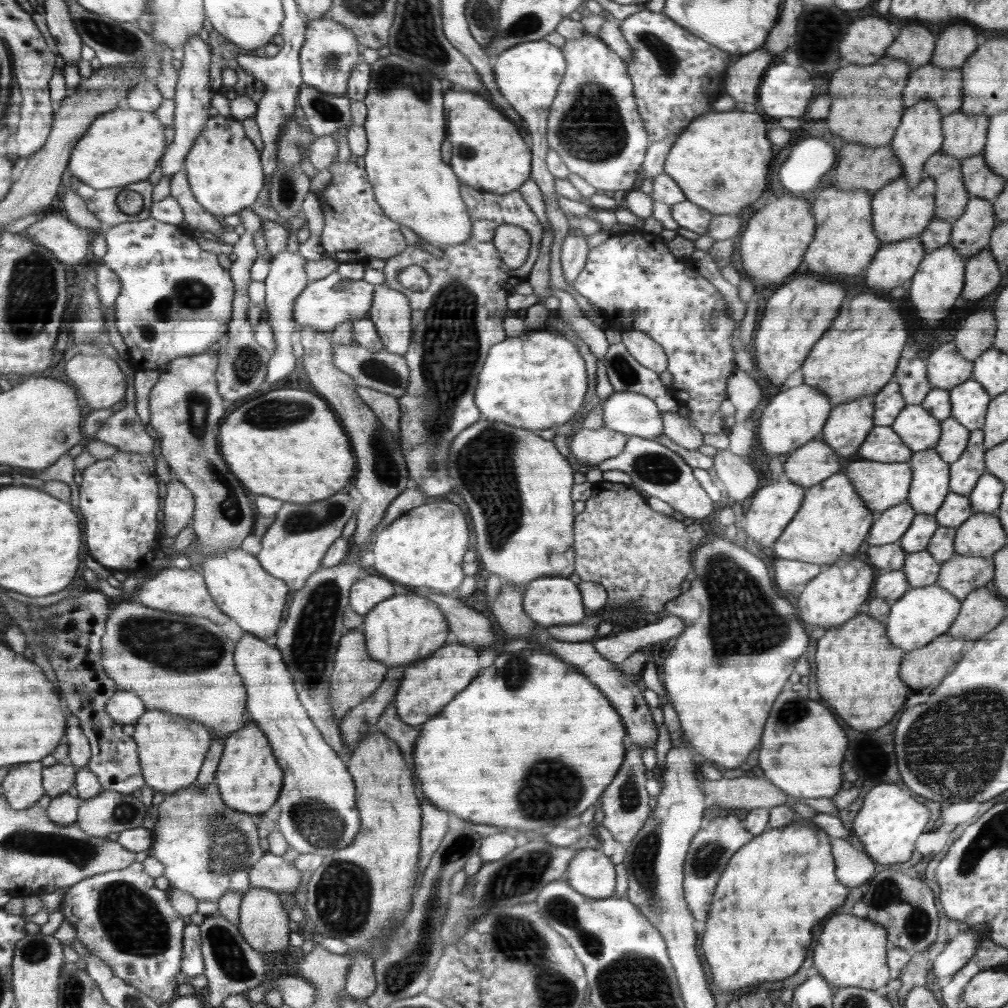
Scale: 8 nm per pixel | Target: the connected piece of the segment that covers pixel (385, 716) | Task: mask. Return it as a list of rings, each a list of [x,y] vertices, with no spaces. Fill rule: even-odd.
[[[395,700],[384,709],[373,731],[377,731],[397,741],[401,751],[405,752],[406,758],[412,758],[414,742],[420,734],[418,728],[410,728],[399,716],[396,710]]]

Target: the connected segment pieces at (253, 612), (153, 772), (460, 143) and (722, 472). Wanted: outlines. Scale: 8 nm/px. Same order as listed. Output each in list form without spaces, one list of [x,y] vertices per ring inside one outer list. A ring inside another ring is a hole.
[[[241,548],[208,555],[198,569],[204,574],[210,596],[226,616],[235,620],[245,632],[272,641],[274,630],[279,629],[288,596],[285,581],[266,572],[257,556]]]
[[[146,709],[135,724],[133,739],[137,741],[146,784],[154,791],[173,793],[190,786],[206,758],[213,740],[208,734],[200,734],[198,722],[166,710]]]
[[[450,88],[446,91],[446,112],[450,112],[450,144],[453,171],[471,188],[509,194],[532,178],[533,153],[529,141],[504,113],[485,97],[472,91]]]
[[[720,449],[720,452],[713,458],[713,469],[716,471],[717,481],[721,483],[724,488],[724,495],[729,498],[730,504],[736,500],[736,502],[742,502],[745,498],[751,496],[756,491],[758,486],[758,479],[755,469],[746,463],[739,456],[732,454],[729,449]]]

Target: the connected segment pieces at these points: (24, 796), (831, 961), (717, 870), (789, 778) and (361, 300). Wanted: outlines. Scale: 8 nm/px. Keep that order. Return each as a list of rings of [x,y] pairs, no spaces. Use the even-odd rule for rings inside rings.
[[[43,761],[13,766],[2,785],[4,795],[16,810],[32,808],[47,795],[45,767]]]
[[[835,914],[824,926],[818,944],[814,948],[814,970],[824,977],[835,989],[839,987],[868,988],[880,990],[888,978],[886,966],[886,944],[889,944],[889,930],[877,921],[857,918],[852,914]]]
[[[730,814],[705,821],[690,843],[689,852],[685,858],[684,898],[688,908],[692,910],[693,917],[696,918],[694,926],[697,927],[698,934],[706,930],[705,922],[710,914],[712,896],[728,861],[740,847],[744,847],[753,838],[753,833],[745,828],[744,822],[736,815]]]
[[[806,690],[782,692],[782,696],[777,696],[777,698],[778,702],[773,704],[774,710],[769,712],[770,718],[765,728],[766,736],[762,736],[762,748],[758,752],[756,771],[764,774],[764,777],[772,784],[780,786],[793,801],[824,796],[832,798],[840,790],[840,784],[842,784],[842,770],[838,766],[844,760],[844,752],[848,748],[846,732],[832,718],[832,714],[824,710],[824,706],[808,698]]]
[[[337,271],[328,276],[309,283],[297,296],[294,319],[299,326],[311,326],[318,332],[331,333],[336,326],[346,321],[370,318],[369,312],[374,304],[376,287],[364,279],[343,279]]]

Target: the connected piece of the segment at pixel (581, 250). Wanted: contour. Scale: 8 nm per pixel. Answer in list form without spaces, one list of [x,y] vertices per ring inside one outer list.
[[[571,231],[562,242],[560,252],[560,262],[563,270],[564,278],[569,285],[572,285],[577,276],[581,274],[581,270],[588,262],[588,256],[591,251],[586,243],[587,237],[579,232]]]

